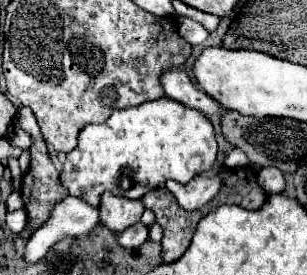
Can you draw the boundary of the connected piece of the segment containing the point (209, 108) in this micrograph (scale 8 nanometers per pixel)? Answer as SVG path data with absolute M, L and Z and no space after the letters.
M180 66L176 70L166 72L166 76L162 76L162 86L166 90L168 98L174 98L176 102L200 110L206 118L212 116L224 116L226 108L222 108L220 104L216 104L214 98L206 96L206 92L202 92L186 74L186 70Z

